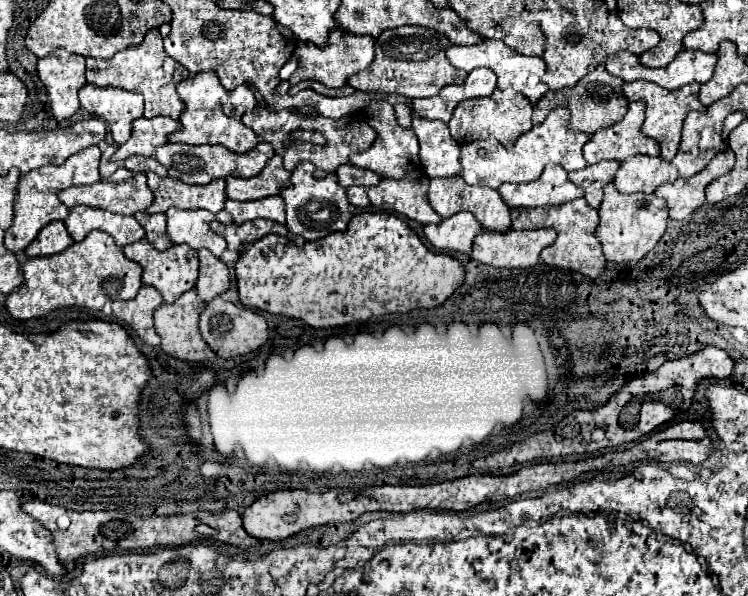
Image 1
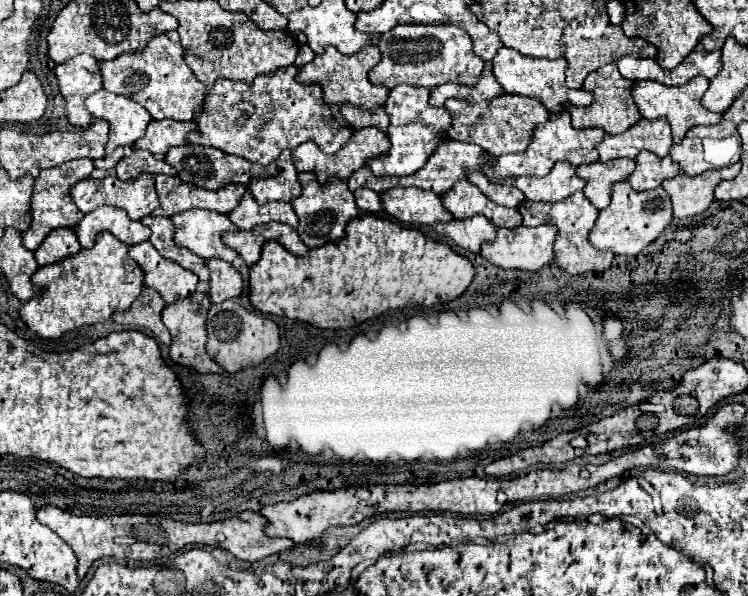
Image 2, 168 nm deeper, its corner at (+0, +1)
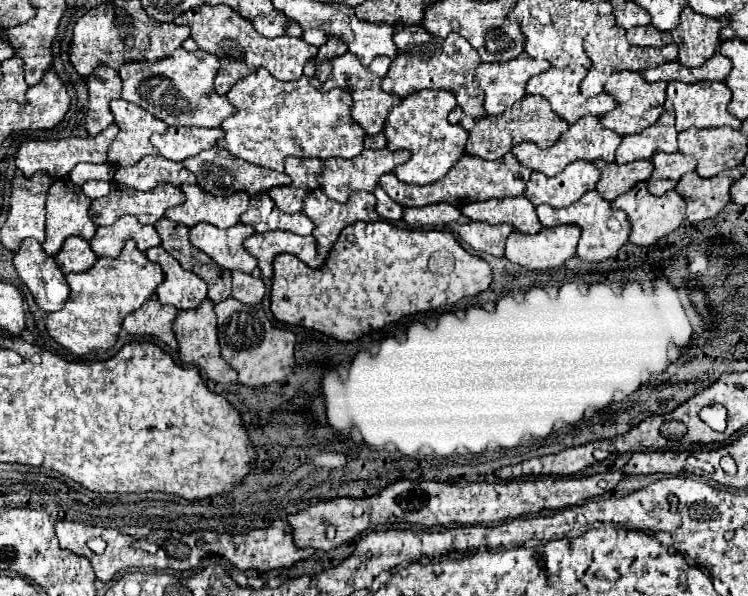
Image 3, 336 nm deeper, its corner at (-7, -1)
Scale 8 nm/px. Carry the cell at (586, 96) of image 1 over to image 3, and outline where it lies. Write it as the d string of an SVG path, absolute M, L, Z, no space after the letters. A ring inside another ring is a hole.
M633 70L613 72L609 78L611 80L605 84L605 94L613 96L617 106L611 112L607 112L605 116L601 116L601 124L605 128L611 128L617 134L625 136L625 134L637 134L637 132L645 130L647 126L657 122L657 118L663 112L663 100L665 100L665 86L667 84L663 84L663 82L649 84L639 76L639 72L633 72Z

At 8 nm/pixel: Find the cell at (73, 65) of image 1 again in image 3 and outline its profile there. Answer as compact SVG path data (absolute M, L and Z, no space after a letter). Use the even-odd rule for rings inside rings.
M97 66L95 72L83 76L85 86L89 90L89 108L85 128L91 136L103 132L109 124L113 124L113 116L109 110L109 102L113 98L121 98L121 80L117 70L109 66Z

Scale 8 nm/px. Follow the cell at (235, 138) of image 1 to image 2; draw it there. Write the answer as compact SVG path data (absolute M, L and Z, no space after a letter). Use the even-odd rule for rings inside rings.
M286 66L272 74L256 76L252 84L224 78L216 80L216 84L208 86L204 110L196 114L200 130L188 136L190 144L214 146L226 154L234 154L262 166L274 162L282 150L296 150L296 146L308 140L316 142L322 152L336 154L354 130L340 114L338 106L324 102L320 86L298 84L296 74L296 66ZM240 102L252 104L254 112L244 112Z

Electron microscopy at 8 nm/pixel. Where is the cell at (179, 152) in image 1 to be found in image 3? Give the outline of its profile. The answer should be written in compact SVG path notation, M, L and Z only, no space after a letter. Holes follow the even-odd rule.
M211 148L211 150L203 150L197 156L191 156L187 160L183 160L183 166L187 170L191 170L197 176L197 184L207 190L213 196L229 196L233 192L247 192L247 194L255 194L255 192L267 192L273 186L285 186L289 184L289 176L283 172L263 168L263 166L253 166L247 164L245 160L239 160L237 156L231 156L227 150L223 148Z

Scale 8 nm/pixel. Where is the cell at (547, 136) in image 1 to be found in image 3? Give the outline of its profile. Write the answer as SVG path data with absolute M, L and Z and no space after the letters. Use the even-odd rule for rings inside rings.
M583 116L573 126L569 126L569 130L563 136L559 136L559 140L551 148L537 148L531 142L523 142L523 144L517 144L511 150L511 154L517 158L519 164L523 164L523 166L527 166L527 168L531 168L535 172L541 172L545 176L555 176L567 164L571 164L575 160L587 160L587 162L605 160L605 162L615 162L615 150L617 150L619 144L621 144L621 136L617 132L613 132L613 130L603 128L599 124L597 116Z

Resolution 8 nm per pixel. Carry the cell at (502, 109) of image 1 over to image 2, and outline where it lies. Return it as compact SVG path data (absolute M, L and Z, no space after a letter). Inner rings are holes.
M502 94L482 104L468 104L464 100L448 100L444 108L448 110L452 118L452 128L448 136L458 142L478 144L490 156L524 152L528 148L528 142L532 140L532 130L550 118L548 110L538 98L518 96L518 94Z

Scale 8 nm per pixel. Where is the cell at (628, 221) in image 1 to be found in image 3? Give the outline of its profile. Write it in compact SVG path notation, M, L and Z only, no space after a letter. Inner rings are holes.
M635 184L629 192L611 202L613 210L623 210L631 222L629 242L635 246L653 246L663 236L671 234L685 220L685 200L677 190L667 190L663 196L653 196L647 190L647 184Z

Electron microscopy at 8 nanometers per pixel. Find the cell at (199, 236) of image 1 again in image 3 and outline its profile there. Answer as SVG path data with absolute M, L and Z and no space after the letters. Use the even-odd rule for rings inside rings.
M199 222L189 228L189 242L223 268L251 274L257 268L257 260L243 248L243 240L251 234L255 234L255 230L241 222L227 230Z

